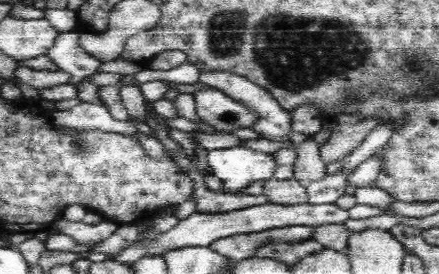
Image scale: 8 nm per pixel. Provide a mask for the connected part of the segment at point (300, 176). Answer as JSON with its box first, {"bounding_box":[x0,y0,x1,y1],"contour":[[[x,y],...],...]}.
{"bounding_box":[292,136,326,187],"contour":[[[309,136],[293,148],[296,161],[292,166],[292,177],[295,177],[302,187],[308,187],[311,181],[325,175],[324,167],[326,166],[318,158],[320,145],[316,138]]]}

